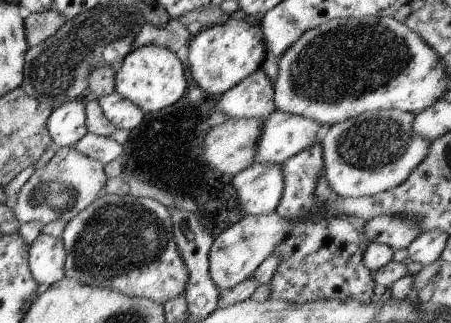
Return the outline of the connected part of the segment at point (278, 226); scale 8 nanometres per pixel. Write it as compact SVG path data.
M275 211L267 215L244 215L236 223L221 231L208 251L208 274L219 292L231 289L245 281L263 259L273 254L273 249L285 239L291 231L291 221L281 219Z

